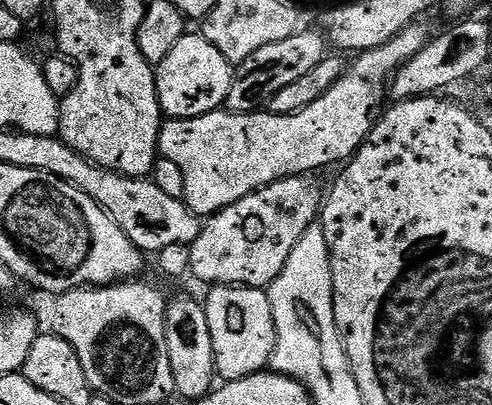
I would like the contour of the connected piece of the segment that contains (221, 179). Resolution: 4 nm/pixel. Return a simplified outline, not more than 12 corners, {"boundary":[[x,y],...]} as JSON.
{"boundary":[[417,21],[293,115],[221,109],[160,128],[207,217],[356,154]]}

